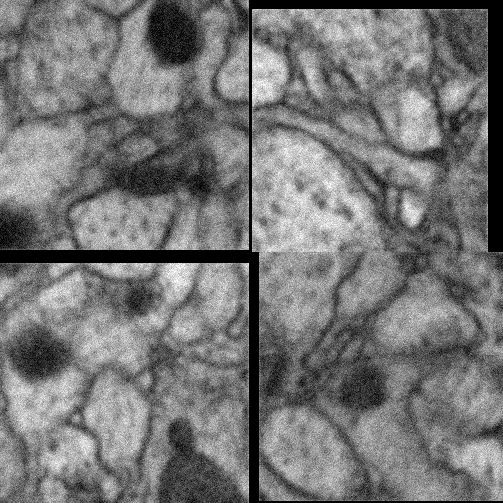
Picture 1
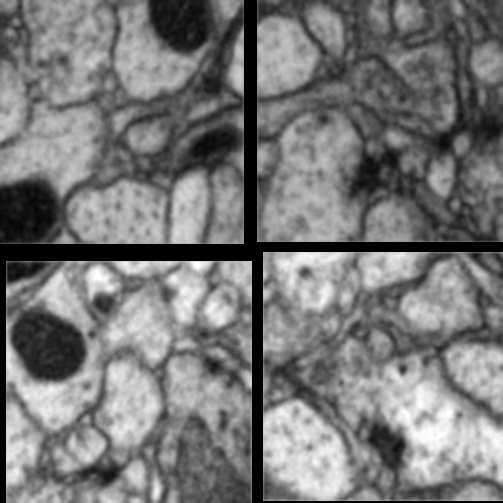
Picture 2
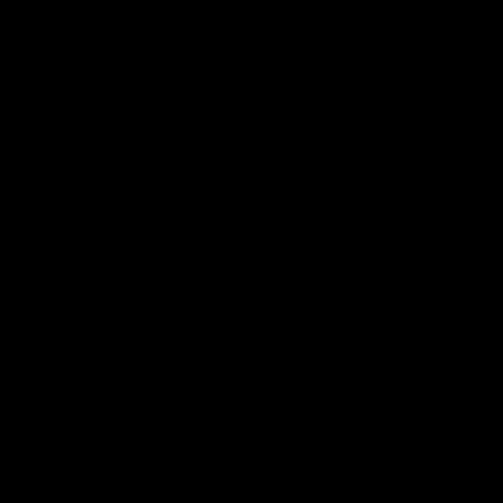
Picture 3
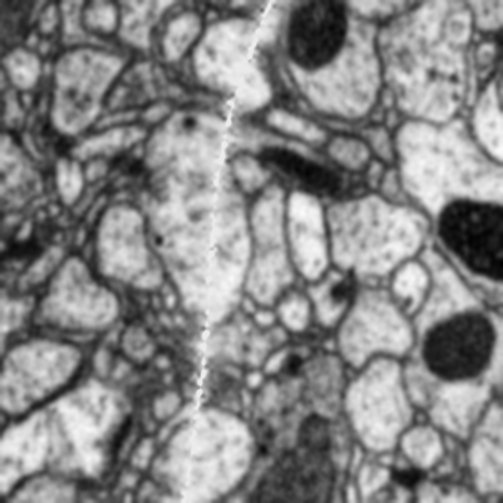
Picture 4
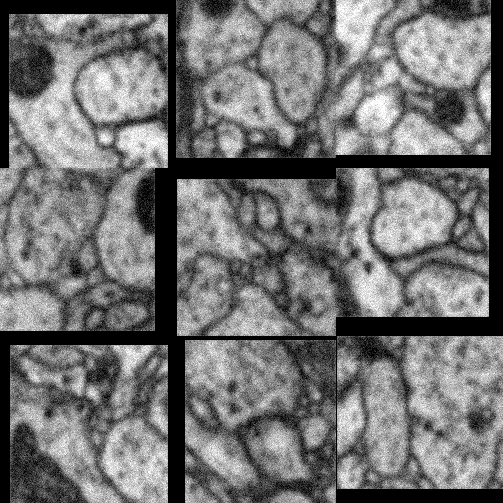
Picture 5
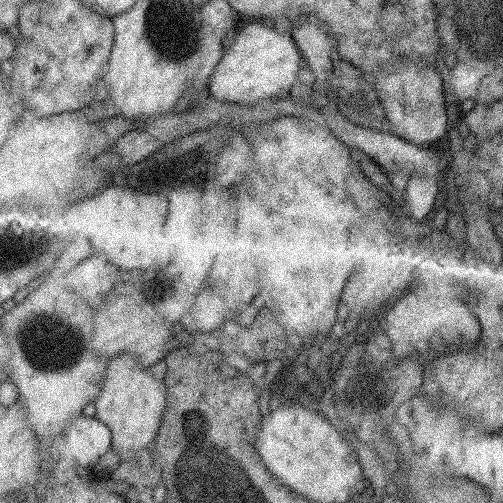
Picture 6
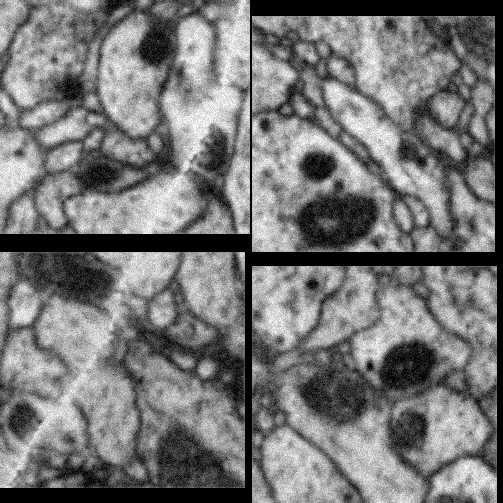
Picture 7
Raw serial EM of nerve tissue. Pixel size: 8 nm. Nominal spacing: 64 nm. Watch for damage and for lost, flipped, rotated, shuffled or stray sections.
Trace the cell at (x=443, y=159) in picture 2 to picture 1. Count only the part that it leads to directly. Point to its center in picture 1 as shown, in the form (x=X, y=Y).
(x=414, y=212)

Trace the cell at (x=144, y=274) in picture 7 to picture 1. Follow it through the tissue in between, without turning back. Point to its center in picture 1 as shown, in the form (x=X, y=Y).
(x=178, y=272)

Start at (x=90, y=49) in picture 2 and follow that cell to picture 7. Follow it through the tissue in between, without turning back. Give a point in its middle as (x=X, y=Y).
(x=58, y=37)

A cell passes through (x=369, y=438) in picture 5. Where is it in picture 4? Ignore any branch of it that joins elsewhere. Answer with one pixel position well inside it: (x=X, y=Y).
(x=270, y=273)

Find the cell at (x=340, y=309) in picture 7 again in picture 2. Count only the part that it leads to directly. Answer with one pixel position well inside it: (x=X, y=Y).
(x=395, y=231)

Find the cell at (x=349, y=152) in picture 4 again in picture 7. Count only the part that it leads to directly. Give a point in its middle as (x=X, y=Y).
(x=116, y=146)

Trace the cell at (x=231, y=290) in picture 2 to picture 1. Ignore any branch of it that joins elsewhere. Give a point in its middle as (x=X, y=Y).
(x=187, y=324)

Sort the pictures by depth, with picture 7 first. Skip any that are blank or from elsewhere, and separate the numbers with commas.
7, 5, 1, 6, 4, 2

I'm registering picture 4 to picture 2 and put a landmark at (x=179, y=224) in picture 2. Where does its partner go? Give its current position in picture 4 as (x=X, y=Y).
(x=314, y=239)

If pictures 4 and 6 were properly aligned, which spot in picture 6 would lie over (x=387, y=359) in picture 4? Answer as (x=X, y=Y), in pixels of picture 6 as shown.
(x=123, y=353)

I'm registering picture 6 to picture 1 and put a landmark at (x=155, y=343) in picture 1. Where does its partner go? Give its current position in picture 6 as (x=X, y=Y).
(x=167, y=333)

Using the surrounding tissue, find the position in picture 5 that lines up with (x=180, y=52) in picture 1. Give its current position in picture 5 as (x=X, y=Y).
(x=337, y=203)

